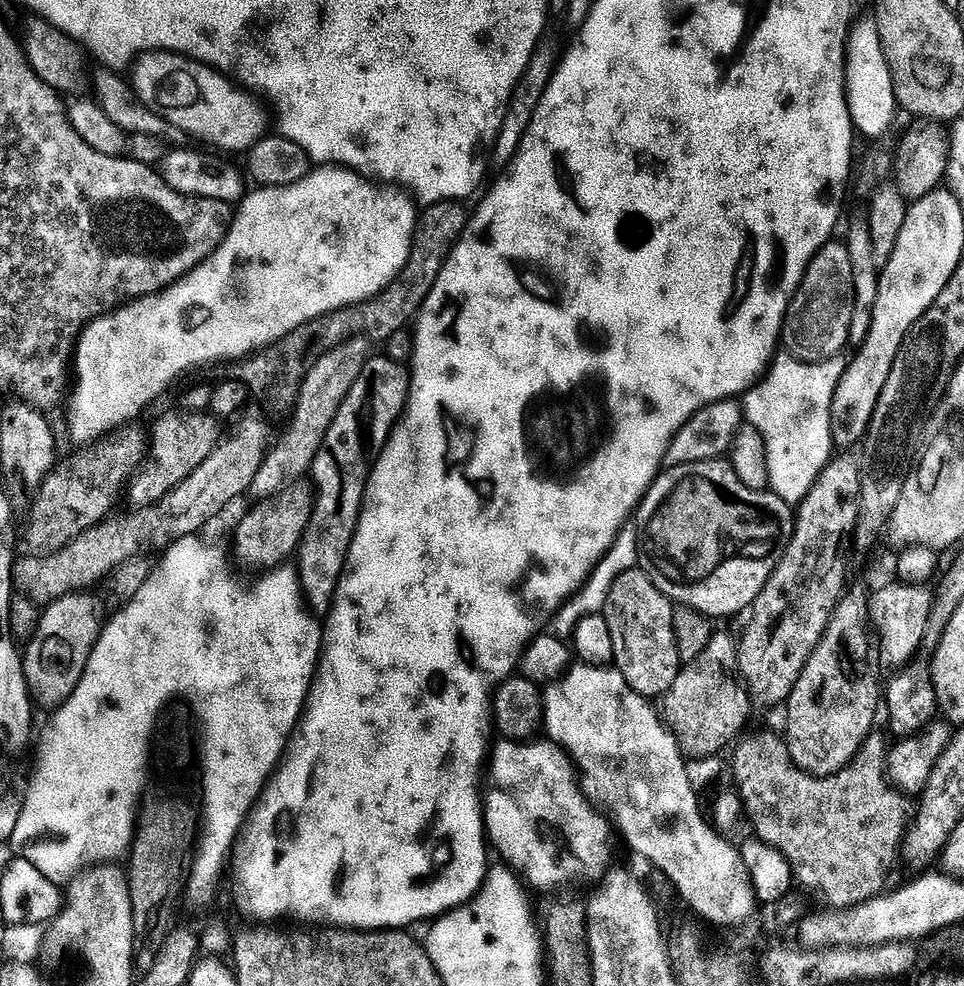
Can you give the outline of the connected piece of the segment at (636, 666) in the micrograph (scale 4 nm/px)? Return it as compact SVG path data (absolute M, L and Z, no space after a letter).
M643 570L624 572L613 584L602 615L609 628L613 650L618 650L614 664L623 676L623 683L630 683L630 672L638 672L644 678L650 672L650 682L666 682L668 666L679 675L682 661L676 648L675 632L672 629L673 605L652 585L652 580Z

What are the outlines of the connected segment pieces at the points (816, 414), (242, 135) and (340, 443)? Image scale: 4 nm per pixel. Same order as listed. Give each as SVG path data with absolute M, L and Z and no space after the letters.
M780 354L773 359L762 383L743 397L742 411L747 423L761 436L764 444L776 446L765 446L768 474L774 474L774 480L776 466L782 466L782 454L800 450L798 456L802 458L802 454L810 454L808 450L822 450L820 444L826 440L826 430L833 430L831 408L834 394L847 368L848 360L843 355L826 362L804 364L793 356Z
M144 54L139 57L140 60L136 64L136 69L133 70L132 76L130 75L130 83L132 85L133 92L136 93L136 97L140 99L140 103L148 107L149 112L153 112L158 119L164 121L165 125L169 129L177 128L180 132L185 132L188 136L193 136L196 140L201 140L201 145L207 146L209 149L215 150L220 154L232 154L228 152L240 152L240 154L246 154L250 151L255 144L260 140L265 139L269 135L270 129L268 129L268 116L270 120L270 112L267 107L263 108L261 97L253 94L251 91L245 90L243 87L237 86L227 75L221 74L216 71L215 68L209 66L207 63L199 64L199 59L196 58L181 58L175 54Z
M362 369L358 374L358 382L350 386L350 394L342 402L334 422L324 439L324 447L314 458L310 473L311 483L316 490L316 505L300 541L298 571L300 586L304 590L305 601L310 598L326 600L334 599L340 576L344 573L344 563L348 560L348 551L360 521L360 511L364 505L364 492L368 488L370 475L370 456L364 453L366 448L366 424L368 399L372 396L368 380L368 372Z

